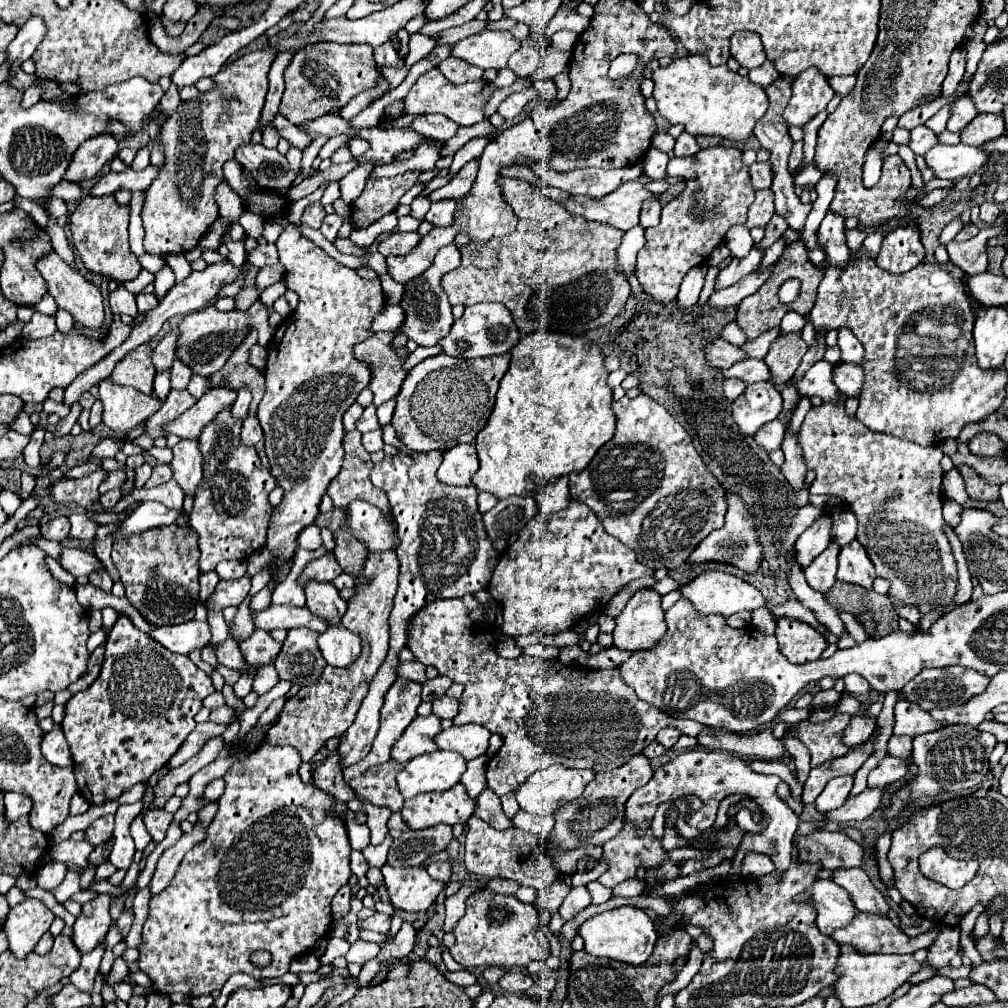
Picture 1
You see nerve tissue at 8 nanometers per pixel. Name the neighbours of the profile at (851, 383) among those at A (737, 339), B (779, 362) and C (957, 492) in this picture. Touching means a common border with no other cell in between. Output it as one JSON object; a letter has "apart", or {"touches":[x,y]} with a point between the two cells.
{"A":"apart","B":"apart","C":"apart"}

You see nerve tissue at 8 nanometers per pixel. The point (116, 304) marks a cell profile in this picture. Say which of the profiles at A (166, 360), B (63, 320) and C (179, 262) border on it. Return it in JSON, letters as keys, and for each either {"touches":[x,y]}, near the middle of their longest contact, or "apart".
{"A":"apart","B":"apart","C":"apart"}

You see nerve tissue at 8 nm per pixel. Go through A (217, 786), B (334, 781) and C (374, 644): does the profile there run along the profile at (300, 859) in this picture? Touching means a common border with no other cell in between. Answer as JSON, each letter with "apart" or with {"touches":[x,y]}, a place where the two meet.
{"A":{"touches":[224,789]},"B":{"touches":[327,793]},"C":{"touches":[285,745]}}

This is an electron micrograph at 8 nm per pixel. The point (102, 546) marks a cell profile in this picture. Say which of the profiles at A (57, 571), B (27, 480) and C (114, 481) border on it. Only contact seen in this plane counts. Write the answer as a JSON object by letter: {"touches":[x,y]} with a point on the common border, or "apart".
{"A":"apart","B":"apart","C":"apart"}

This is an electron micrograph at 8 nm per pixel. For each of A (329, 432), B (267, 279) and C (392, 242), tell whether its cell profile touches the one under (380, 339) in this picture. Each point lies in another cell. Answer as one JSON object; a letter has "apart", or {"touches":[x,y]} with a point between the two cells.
{"A":{"touches":[363,359]},"B":"apart","C":"apart"}

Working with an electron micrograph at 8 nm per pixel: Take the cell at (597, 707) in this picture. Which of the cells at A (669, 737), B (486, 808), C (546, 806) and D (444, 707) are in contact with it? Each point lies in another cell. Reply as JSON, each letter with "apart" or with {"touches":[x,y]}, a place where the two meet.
{"A":{"touches":[669,727]},"B":{"touches":[493,791]},"C":{"touches":[557,764]},"D":{"touches":[458,710]}}

